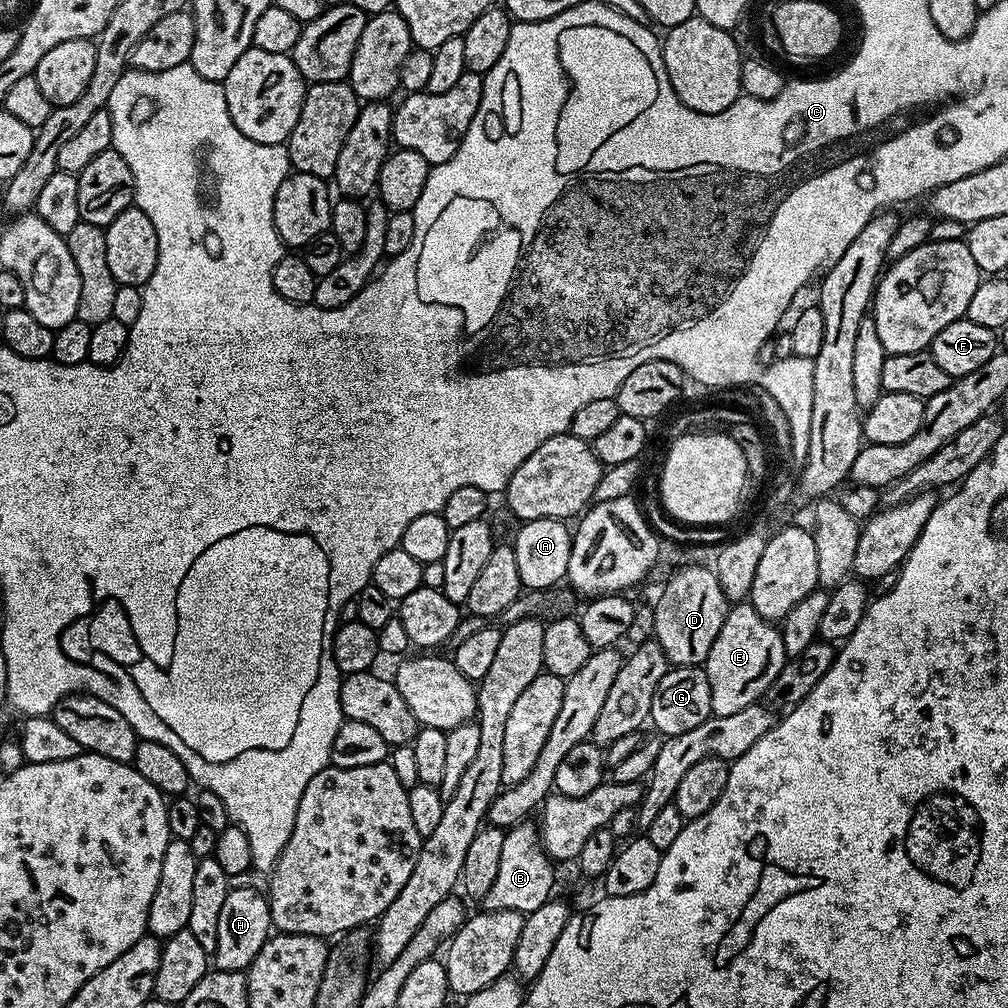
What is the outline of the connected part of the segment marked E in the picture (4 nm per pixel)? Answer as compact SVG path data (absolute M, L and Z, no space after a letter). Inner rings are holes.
M733 603L702 665L710 682L712 715L738 714L738 710L746 710L746 706L757 703L770 682L778 678L785 659L779 627L773 621L762 618L762 614L758 614L751 603Z

